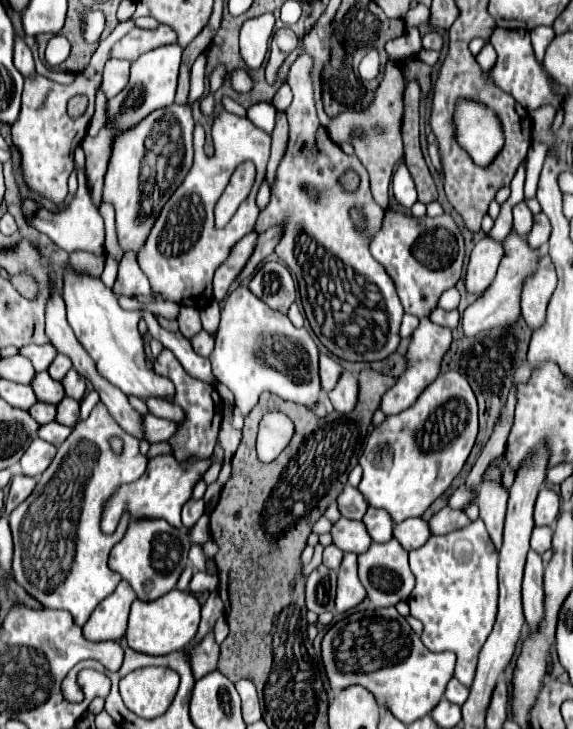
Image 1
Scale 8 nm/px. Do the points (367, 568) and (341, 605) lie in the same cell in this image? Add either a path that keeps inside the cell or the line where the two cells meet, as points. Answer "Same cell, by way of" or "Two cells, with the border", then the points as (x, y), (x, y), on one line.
Two cells, with the border (357, 556), (358, 575), (360, 581), (362, 582), (362, 585), (364, 586), (364, 589), (366, 590), (367, 597)

